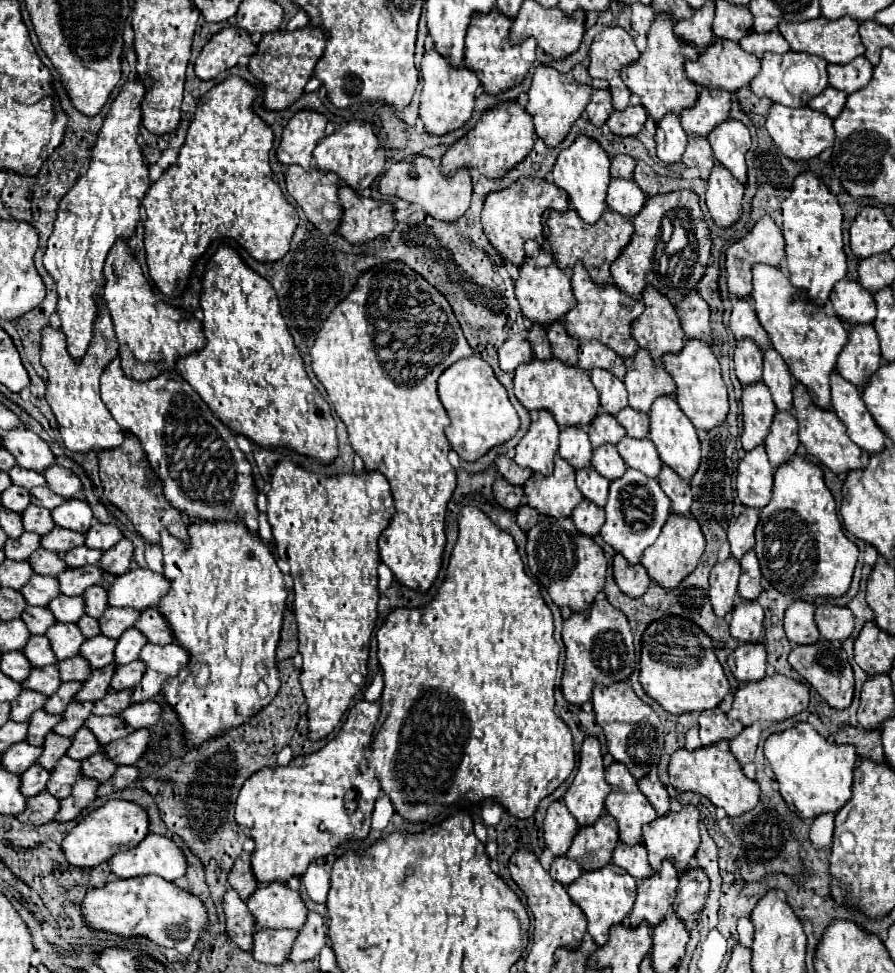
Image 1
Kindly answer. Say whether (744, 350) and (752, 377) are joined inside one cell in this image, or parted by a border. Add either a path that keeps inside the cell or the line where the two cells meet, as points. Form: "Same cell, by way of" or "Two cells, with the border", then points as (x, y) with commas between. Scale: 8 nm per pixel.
Same cell, by way of (740, 366)

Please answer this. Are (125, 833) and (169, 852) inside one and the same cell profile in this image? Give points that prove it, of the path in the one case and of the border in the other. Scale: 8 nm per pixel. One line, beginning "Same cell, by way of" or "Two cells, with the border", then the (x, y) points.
Two cells, with the border (108, 861), (111, 859), (111, 856), (115, 855), (115, 852), (129, 851), (131, 848), (137, 847), (149, 834)

